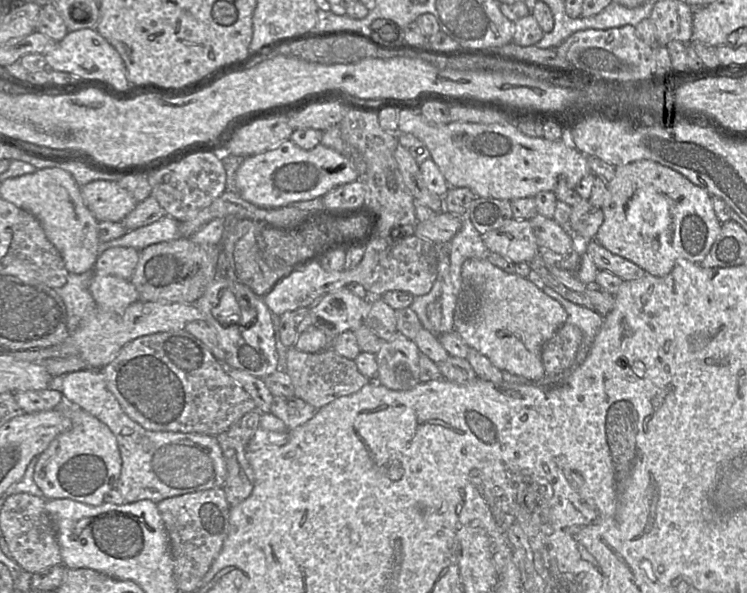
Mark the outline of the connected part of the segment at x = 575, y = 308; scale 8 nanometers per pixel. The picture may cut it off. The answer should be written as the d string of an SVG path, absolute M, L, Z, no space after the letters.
M545 287L542 291L557 300L564 307L568 314L566 323L578 326L583 332L583 340L578 348L576 360L573 365L573 368L577 367L589 354L595 336L602 326L604 316L595 310L569 301L550 287Z

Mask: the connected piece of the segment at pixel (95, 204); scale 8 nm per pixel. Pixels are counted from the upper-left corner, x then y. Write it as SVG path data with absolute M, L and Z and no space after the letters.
M95 180L81 186L83 201L98 222L121 222L137 205L117 181Z

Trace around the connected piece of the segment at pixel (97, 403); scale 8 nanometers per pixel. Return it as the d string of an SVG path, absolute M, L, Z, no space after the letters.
M86 368L64 375L61 386L63 398L79 405L83 410L105 423L117 439L122 468L115 485L127 503L149 499L158 503L166 498L212 488L223 488L227 477L226 462L216 436L202 433L147 430L131 419L122 409L116 397L106 386L99 370Z

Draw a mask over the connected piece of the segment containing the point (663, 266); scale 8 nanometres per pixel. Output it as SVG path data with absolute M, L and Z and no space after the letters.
M649 159L616 166L615 177L607 183L601 210L604 221L592 240L659 277L670 273L679 258L701 263L722 225L706 190Z

